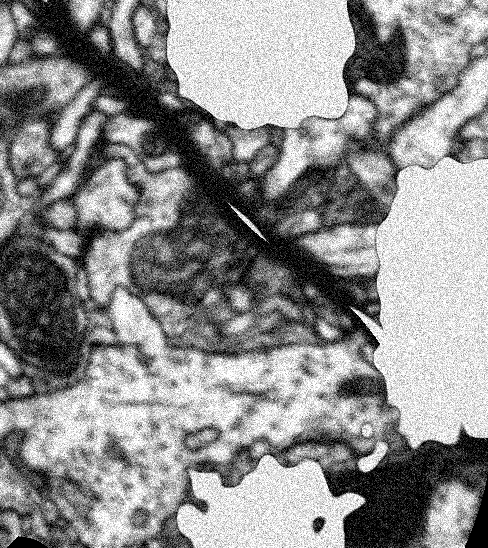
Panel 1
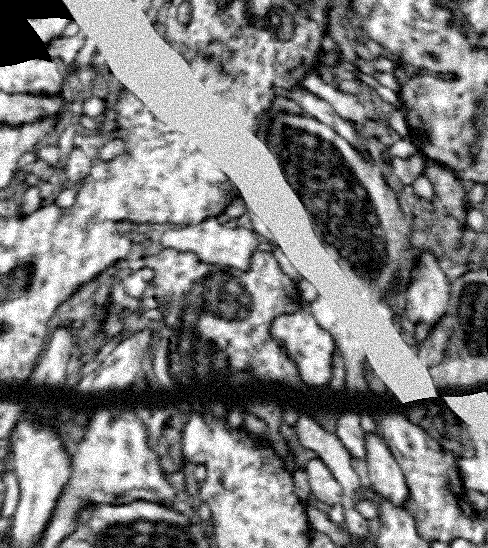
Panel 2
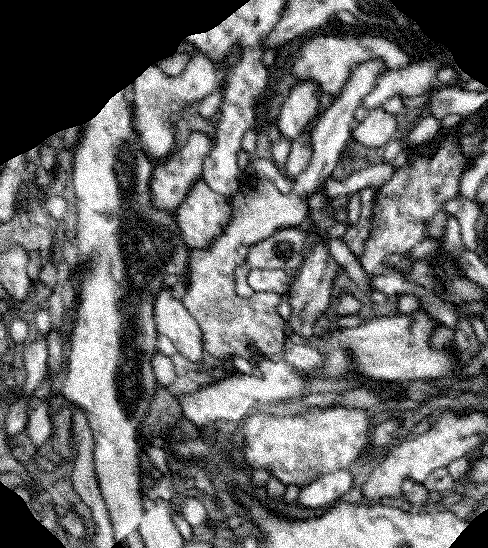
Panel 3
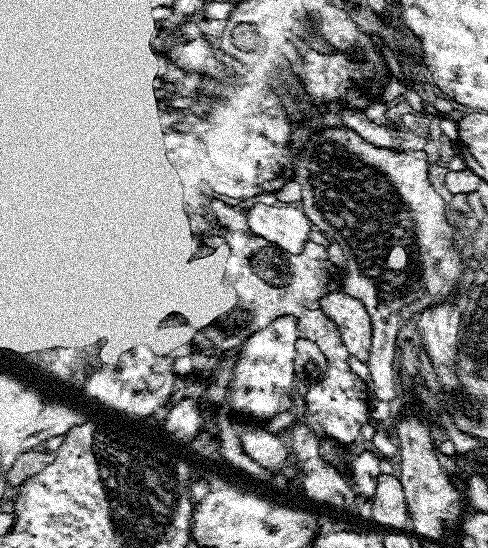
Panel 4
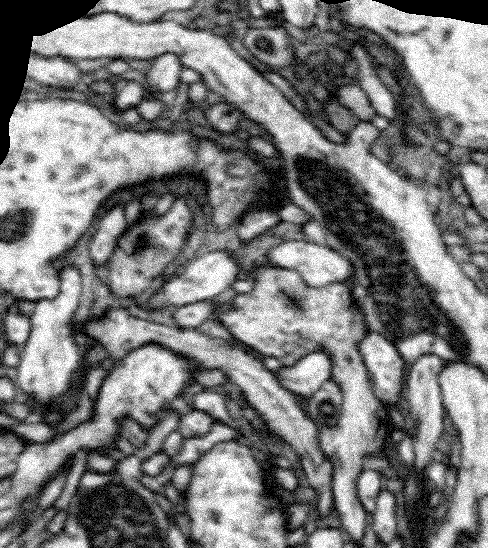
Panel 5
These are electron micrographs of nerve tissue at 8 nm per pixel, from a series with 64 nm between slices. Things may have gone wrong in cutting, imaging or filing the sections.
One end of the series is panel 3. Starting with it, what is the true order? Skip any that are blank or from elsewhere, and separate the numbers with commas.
3, 5, 4, 2, 1

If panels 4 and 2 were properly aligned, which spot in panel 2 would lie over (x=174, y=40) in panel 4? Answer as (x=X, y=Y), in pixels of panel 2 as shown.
(x=85, y=60)

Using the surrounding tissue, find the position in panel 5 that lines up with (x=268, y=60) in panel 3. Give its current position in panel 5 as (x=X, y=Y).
(x=429, y=520)

